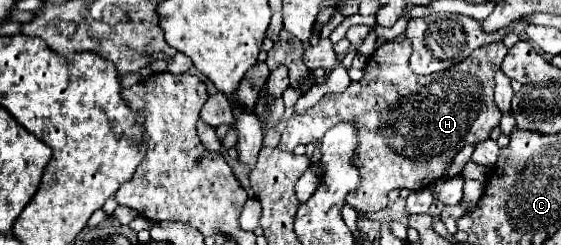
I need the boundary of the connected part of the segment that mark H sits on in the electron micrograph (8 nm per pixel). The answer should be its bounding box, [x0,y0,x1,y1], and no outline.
[280,40,508,214]

